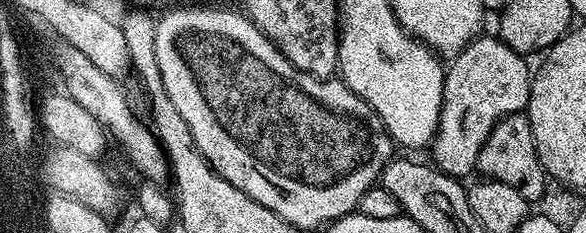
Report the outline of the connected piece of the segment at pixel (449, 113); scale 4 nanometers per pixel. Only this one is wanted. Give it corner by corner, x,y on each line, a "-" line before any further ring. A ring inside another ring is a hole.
479,35
468,43
449,62
444,79
444,95
442,96
442,120
438,123
438,131
432,142
434,149
433,164
442,173
459,179
465,178
465,173
474,173
480,147
488,139
490,132
496,127
496,123
502,118
513,113
523,112
530,101
530,83
532,69
526,66
527,58
523,54
512,51
502,42
497,35

